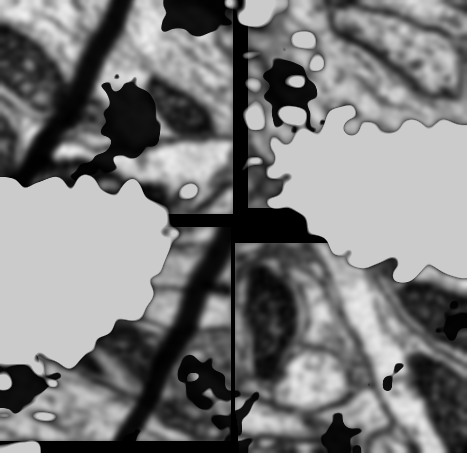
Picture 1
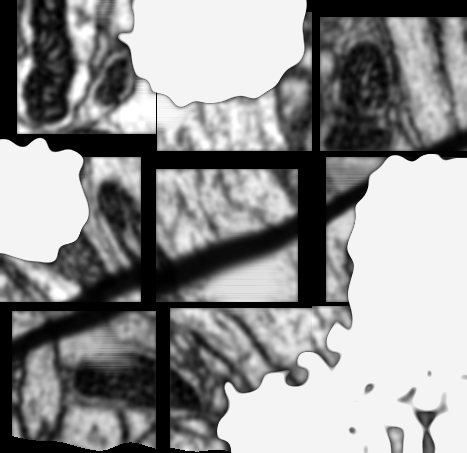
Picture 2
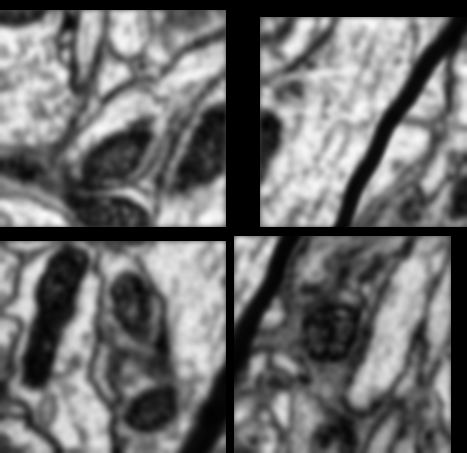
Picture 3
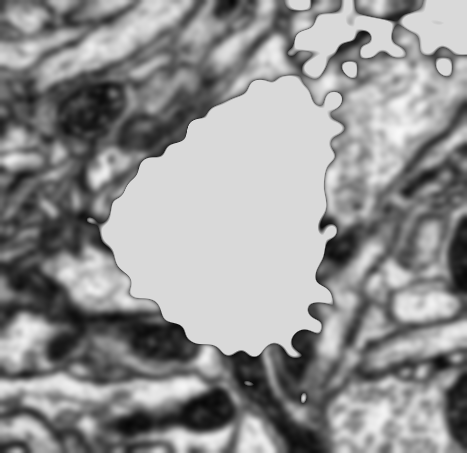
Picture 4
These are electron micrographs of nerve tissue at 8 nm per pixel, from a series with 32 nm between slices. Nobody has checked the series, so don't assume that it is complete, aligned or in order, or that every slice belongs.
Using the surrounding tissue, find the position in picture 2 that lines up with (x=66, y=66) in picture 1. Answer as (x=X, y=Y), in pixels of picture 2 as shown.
(x=136, y=182)

